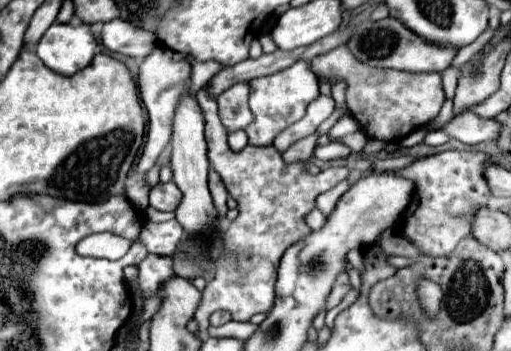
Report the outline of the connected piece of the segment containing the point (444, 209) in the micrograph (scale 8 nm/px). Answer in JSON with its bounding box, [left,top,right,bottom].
[397,152,491,254]

